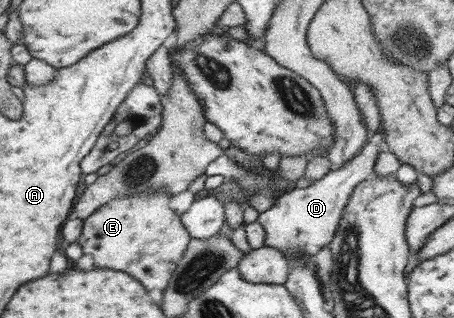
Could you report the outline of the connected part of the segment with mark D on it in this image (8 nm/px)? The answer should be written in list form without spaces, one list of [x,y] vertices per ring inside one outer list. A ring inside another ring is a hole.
[[[384,124],[377,133],[372,134],[361,151],[337,171],[329,170],[309,187],[284,192],[273,199],[273,205],[258,214],[255,221],[264,225],[267,232],[266,246],[279,248],[290,262],[302,259],[309,262],[310,256],[320,252],[335,239],[343,213],[356,187],[374,174],[374,164],[382,154],[380,142],[386,140]]]

